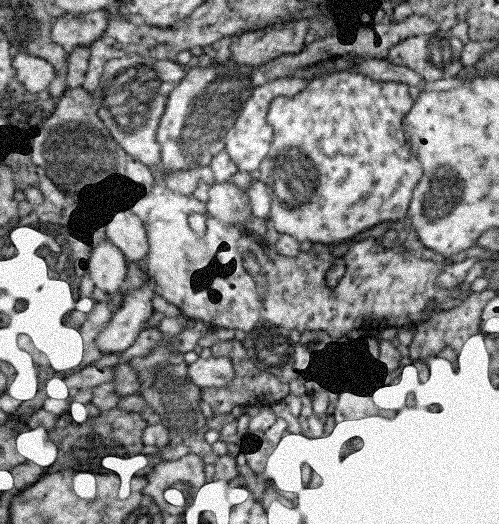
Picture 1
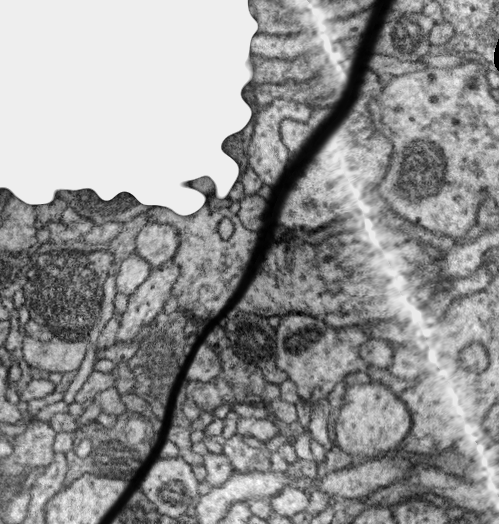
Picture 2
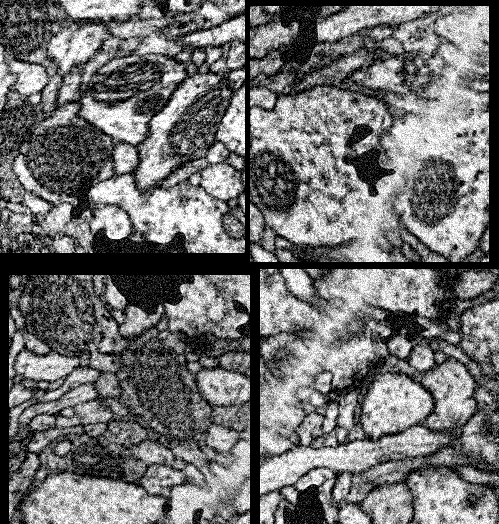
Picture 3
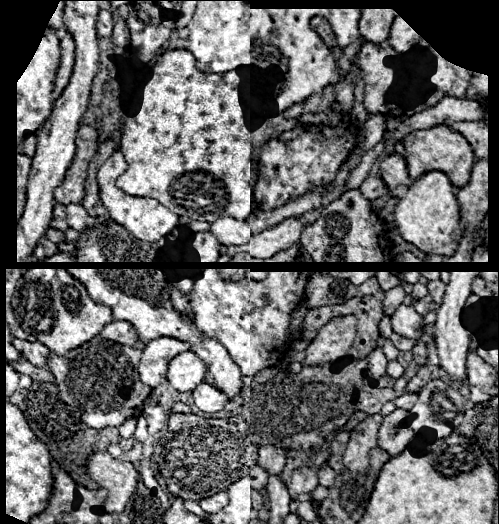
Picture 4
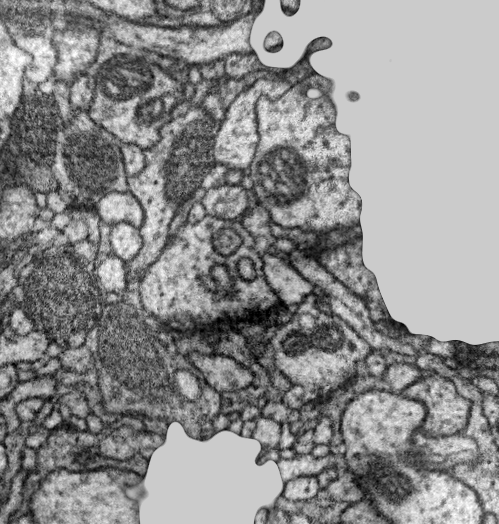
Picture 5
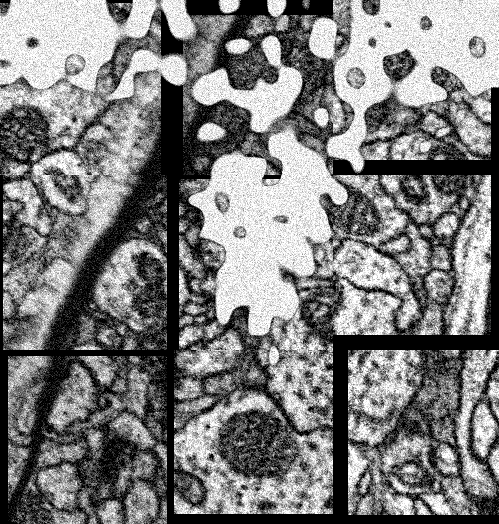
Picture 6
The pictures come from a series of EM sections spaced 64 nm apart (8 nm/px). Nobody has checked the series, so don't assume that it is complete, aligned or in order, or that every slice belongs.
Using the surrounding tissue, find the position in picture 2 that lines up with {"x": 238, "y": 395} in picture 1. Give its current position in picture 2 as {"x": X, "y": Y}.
{"x": 220, "y": 390}

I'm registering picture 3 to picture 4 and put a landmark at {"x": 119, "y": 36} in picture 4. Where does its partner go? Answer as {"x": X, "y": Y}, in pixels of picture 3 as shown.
{"x": 373, "y": 51}

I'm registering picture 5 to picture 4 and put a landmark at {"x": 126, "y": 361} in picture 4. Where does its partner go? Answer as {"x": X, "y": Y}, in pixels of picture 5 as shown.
{"x": 114, "y": 181}

